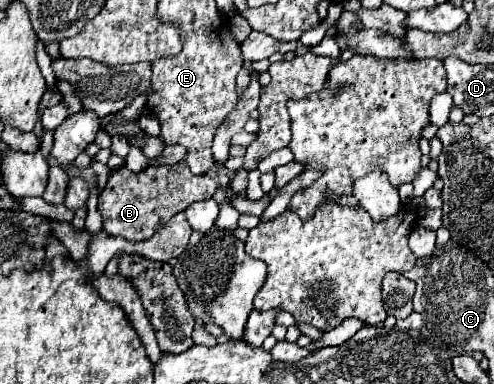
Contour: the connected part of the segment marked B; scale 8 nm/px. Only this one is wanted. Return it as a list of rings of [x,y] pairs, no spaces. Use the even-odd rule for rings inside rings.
[[[186,163],[178,165],[150,165],[140,173],[130,173],[122,167],[112,173],[106,189],[100,195],[100,215],[104,219],[104,231],[114,237],[124,237],[128,241],[150,239],[166,221],[176,213],[184,211],[194,201],[212,199],[218,189],[218,179],[210,175],[194,175]]]

